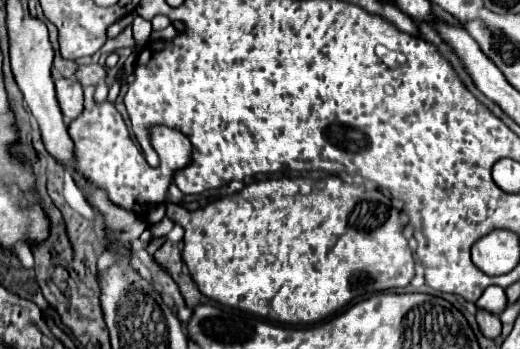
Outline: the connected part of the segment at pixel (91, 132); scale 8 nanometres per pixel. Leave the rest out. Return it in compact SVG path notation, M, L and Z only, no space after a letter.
M84 87L84 111L82 111L82 117L72 121L70 127L68 127L70 139L74 143L76 171L90 185L106 191L108 199L114 205L144 217L150 205L164 203L168 187L174 181L174 173L184 169L186 165L190 165L190 161L192 161L192 143L188 141L186 135L182 135L180 131L174 131L172 153L168 157L164 157L164 163L160 163L158 169L150 167L146 163L142 151L132 141L122 115L108 101L96 103L94 101L94 92L94 87Z

